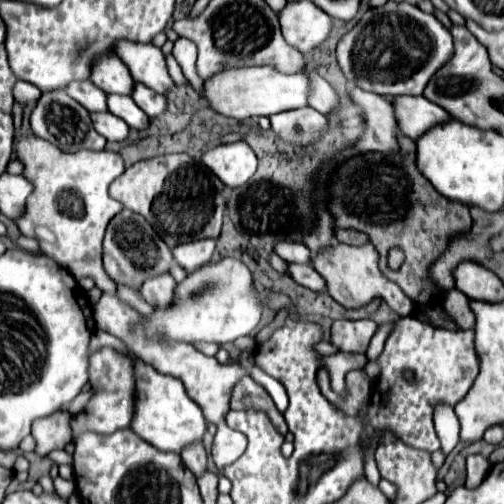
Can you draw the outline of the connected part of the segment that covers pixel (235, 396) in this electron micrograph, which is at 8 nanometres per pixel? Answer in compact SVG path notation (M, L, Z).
M242 378L234 392L232 392L232 400L230 400L230 408L236 410L236 408L254 408L254 410L262 410L270 416L272 424L278 428L278 432L286 434L288 432L288 424L284 420L284 414L276 408L276 404L272 402L270 394L260 386L256 384L252 378Z

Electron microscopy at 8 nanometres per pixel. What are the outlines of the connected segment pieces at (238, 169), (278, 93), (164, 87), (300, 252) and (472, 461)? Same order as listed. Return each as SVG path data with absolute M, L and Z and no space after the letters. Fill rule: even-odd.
M240 140L232 144L220 144L202 156L202 162L214 170L214 174L230 188L246 184L256 172L258 160L252 148Z
M256 66L256 68L232 68L226 72L218 72L204 82L204 94L208 98L210 108L216 112L244 120L258 116L272 116L286 110L296 110L308 106L310 96L310 76L306 72L300 74L284 74L272 66Z
M118 44L118 58L124 60L136 82L158 94L174 90L174 80L168 74L164 54L154 44Z
M282 242L282 244L276 244L274 252L290 264L310 264L312 262L312 254L304 244Z
M480 454L470 455L466 458L465 486L474 489L478 487L488 475L491 464L488 459Z

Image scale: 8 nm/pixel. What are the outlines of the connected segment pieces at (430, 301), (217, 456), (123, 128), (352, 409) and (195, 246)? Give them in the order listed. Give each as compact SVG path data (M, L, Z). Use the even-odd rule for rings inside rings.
M408 136L398 138L402 154L388 158L378 152L356 156L336 172L330 188L330 212L338 228L360 230L370 236L370 242L380 254L380 270L386 278L394 280L410 300L420 304L420 308L436 306L442 304L444 292L432 282L430 266L446 252L454 236L470 232L472 216L470 208L446 200L422 176L416 166L416 142ZM392 248L400 248L406 256L398 270L388 266L388 252Z
M212 420L216 424L216 436L214 436L214 446L212 446L212 458L214 464L220 468L224 468L226 464L232 464L238 456L242 456L246 444L240 438L242 434L236 430L230 430L224 420Z
M98 112L98 114L90 114L92 116L92 124L94 128L108 140L108 142L124 142L128 140L128 134L130 134L130 128L128 124L110 114L110 112Z
M328 368L318 370L318 386L322 394L332 404L338 404L338 408L342 408L346 414L360 412L360 408L370 400L370 392L372 392L372 380L364 370L350 370L346 374L346 396L340 396L332 390Z
M196 240L190 244L180 244L172 250L174 260L186 270L192 272L192 268L200 268L202 264L210 262L216 250L216 240Z

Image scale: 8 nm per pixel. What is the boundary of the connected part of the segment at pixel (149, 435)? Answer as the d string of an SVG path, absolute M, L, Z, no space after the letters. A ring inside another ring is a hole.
M142 360L134 362L134 366L138 376L138 396L136 396L136 416L132 430L138 436L142 436L142 440L150 442L162 452L180 454L186 446L202 442L208 424L200 406L186 394L184 384L174 376L156 372L152 366L142 364Z

